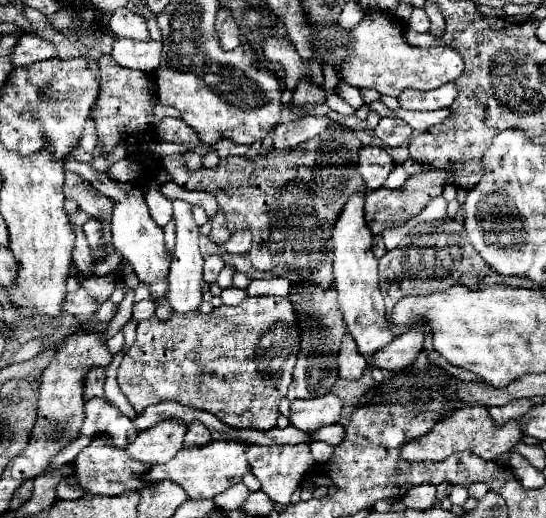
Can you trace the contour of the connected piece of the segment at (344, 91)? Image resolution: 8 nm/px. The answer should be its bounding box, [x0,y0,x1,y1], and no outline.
[335,81,363,109]

